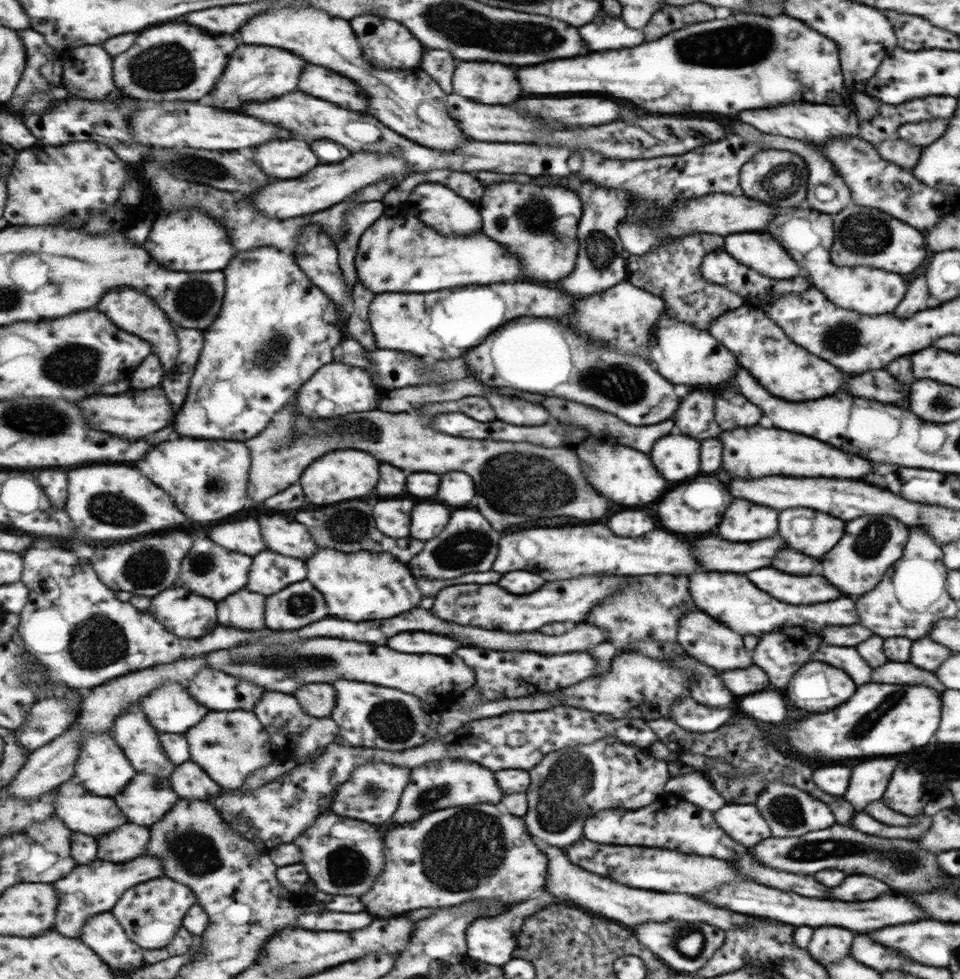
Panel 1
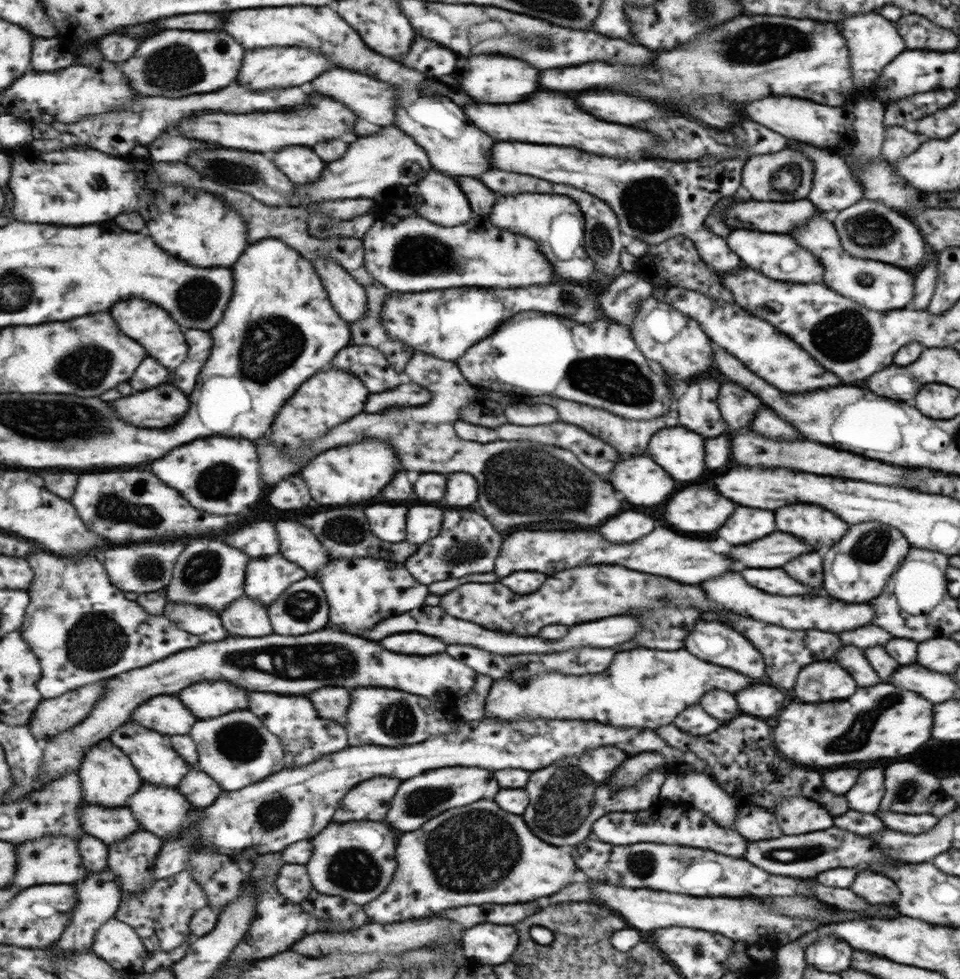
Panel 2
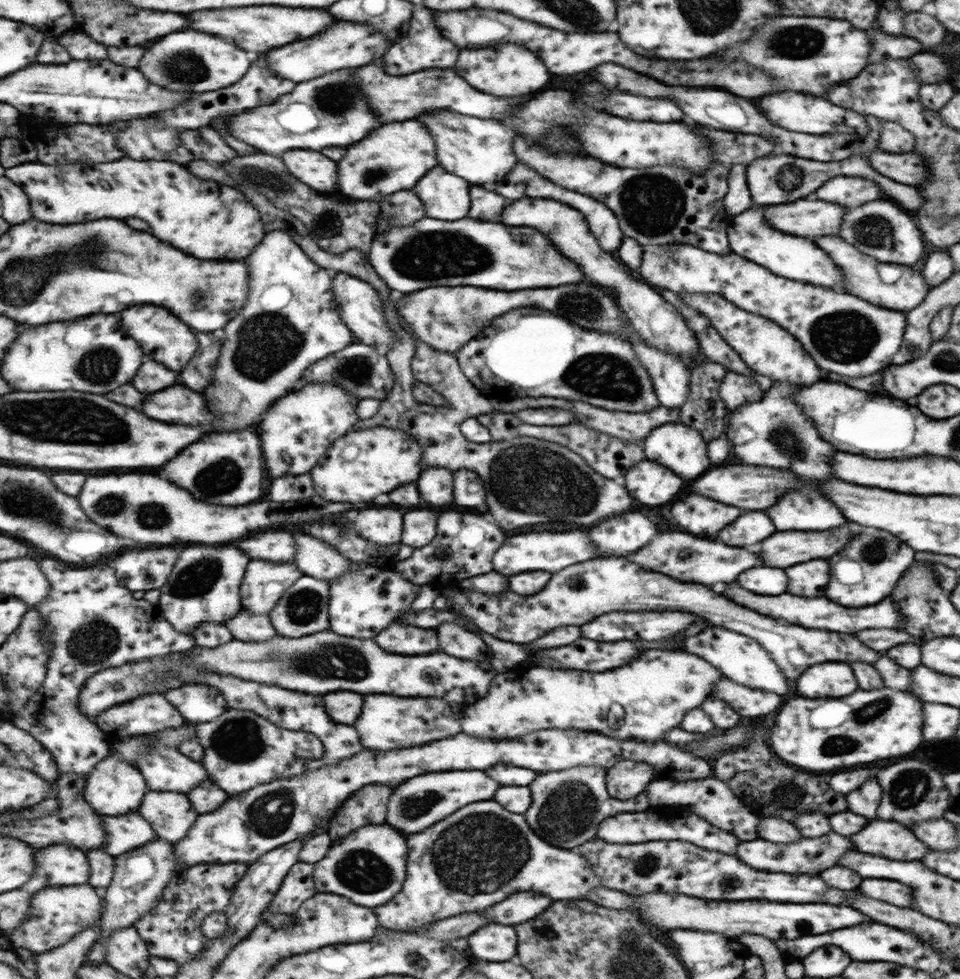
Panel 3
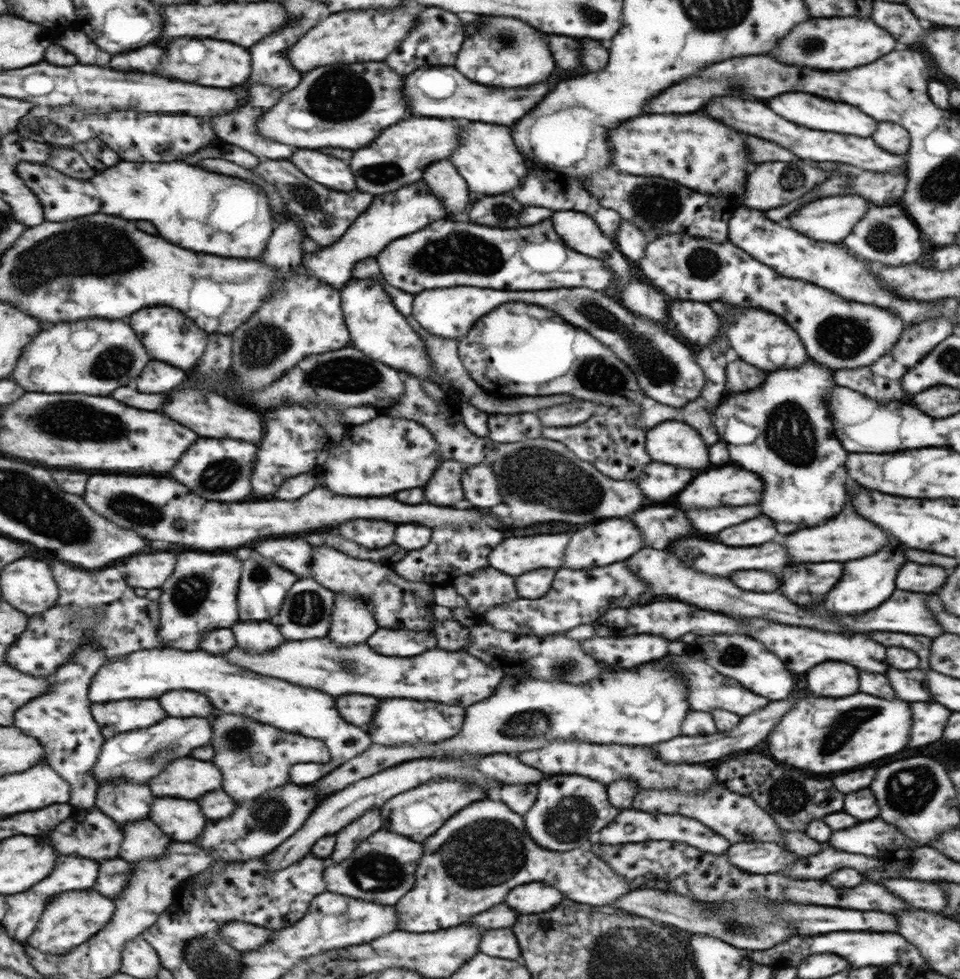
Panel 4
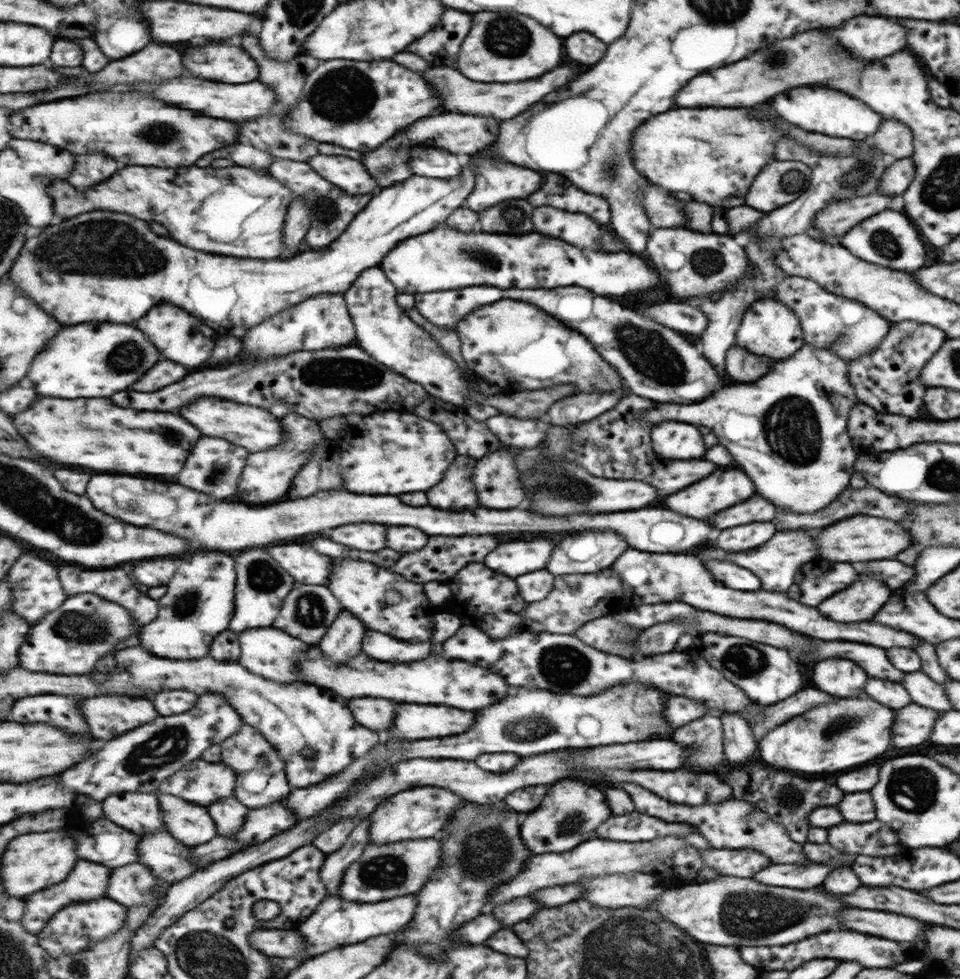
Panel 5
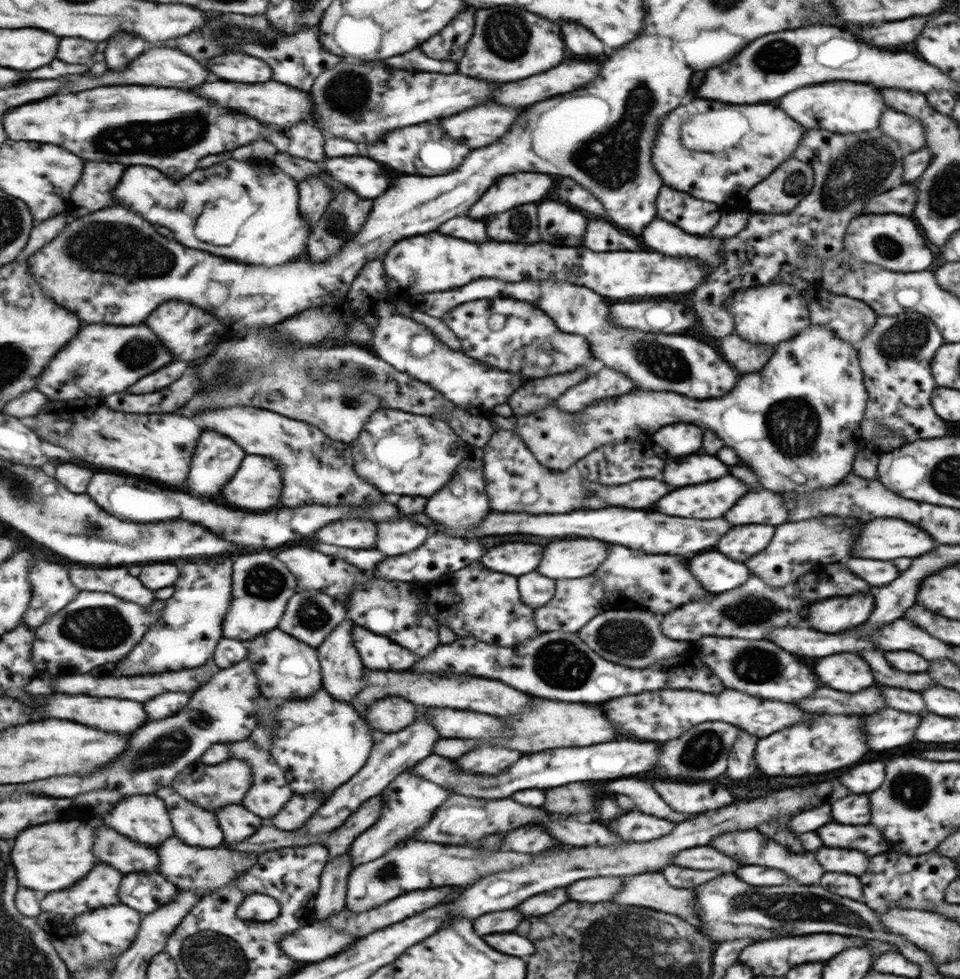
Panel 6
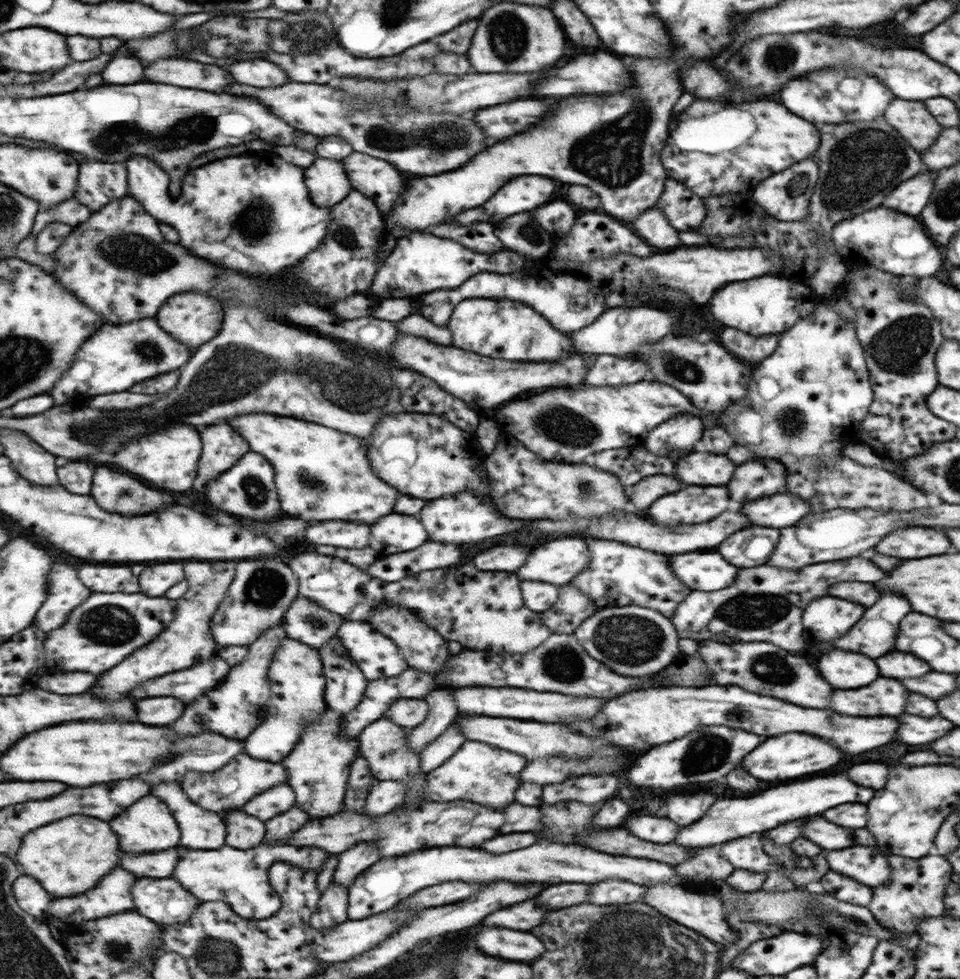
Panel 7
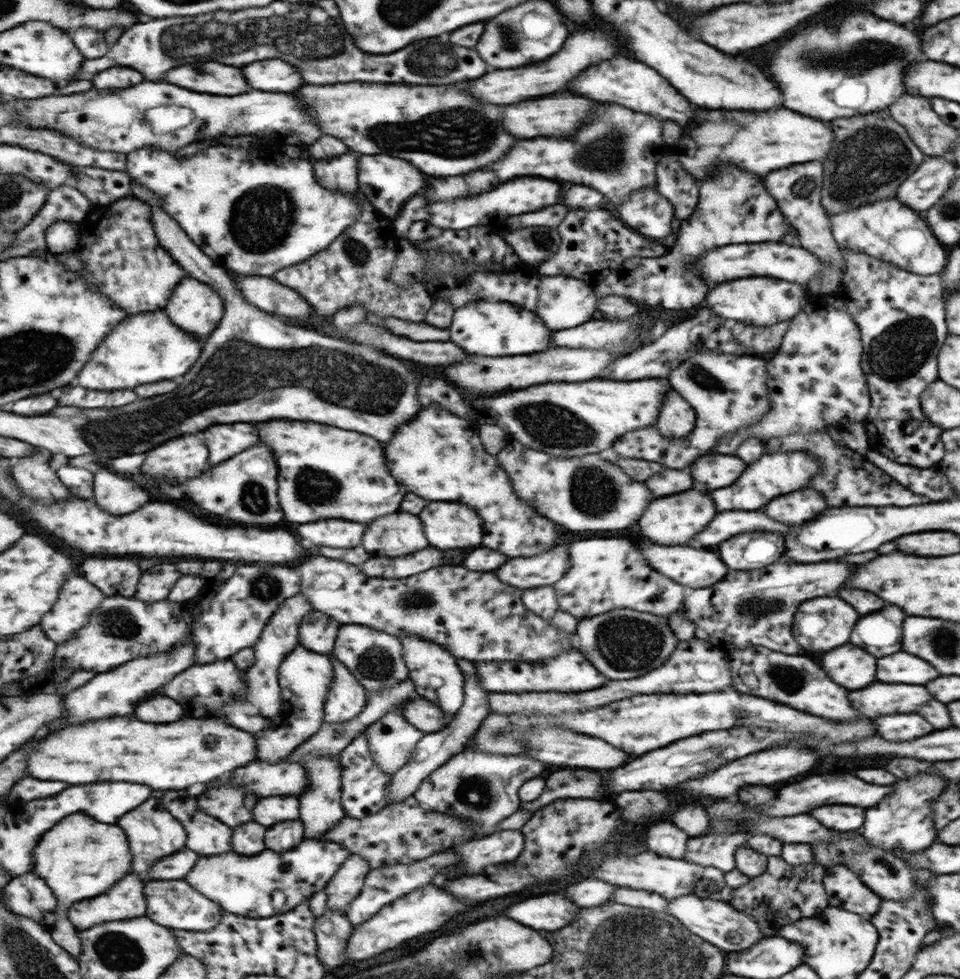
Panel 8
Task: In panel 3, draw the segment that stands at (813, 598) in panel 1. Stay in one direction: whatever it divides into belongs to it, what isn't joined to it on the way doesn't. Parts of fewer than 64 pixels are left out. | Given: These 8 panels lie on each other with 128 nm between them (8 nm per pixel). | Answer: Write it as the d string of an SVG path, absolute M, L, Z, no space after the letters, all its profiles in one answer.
M755 568L747 570L747 574L739 574L741 588L751 590L753 594L763 594L763 596L777 596L785 592L785 574L779 568Z

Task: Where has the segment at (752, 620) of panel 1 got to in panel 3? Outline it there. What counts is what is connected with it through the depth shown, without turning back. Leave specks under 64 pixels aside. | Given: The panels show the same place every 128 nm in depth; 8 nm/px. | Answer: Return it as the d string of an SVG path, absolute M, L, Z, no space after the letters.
M729 584L731 586L731 594L735 594L733 602L741 604L749 610L755 610L759 614L789 622L789 624L799 624L805 628L817 628L817 630L831 630L831 632L845 632L845 634L855 634L859 630L865 628L893 628L893 630L901 630L901 622L903 618L897 614L891 598L887 598L887 602L879 602L879 606L867 606L867 608L843 608L837 606L825 598L797 598L791 594L779 594L779 596L759 596L759 594L751 594L743 588L739 588L737 584Z

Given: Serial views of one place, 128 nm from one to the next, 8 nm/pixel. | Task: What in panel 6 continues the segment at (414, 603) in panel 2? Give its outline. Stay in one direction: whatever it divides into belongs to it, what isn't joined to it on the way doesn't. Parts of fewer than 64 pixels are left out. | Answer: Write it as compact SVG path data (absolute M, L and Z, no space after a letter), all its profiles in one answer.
M347 618L339 624L333 633L327 636L325 644L320 645L318 657L323 658L322 675L324 688L339 702L347 702L361 690L362 660L359 662L354 639L351 638L353 624Z

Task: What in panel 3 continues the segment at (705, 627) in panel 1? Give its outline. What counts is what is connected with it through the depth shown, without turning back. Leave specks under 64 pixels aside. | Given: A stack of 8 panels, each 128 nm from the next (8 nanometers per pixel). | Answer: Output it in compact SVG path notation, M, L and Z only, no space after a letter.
M719 626L705 628L703 632L687 638L684 642L685 652L699 654L699 658L706 659L723 674L723 677L746 686L753 690L773 692L777 696L783 696L787 692L787 678L781 674L781 670L775 666L775 662L769 658L769 654L763 650L760 643L755 642L747 635L737 634L737 631L725 630Z

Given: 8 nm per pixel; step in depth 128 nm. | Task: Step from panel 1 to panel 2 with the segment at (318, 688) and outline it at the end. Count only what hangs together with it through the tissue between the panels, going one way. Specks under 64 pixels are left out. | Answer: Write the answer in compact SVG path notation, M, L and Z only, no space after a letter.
M337 686L323 687L307 696L313 701L318 714L329 720L343 720L347 718L347 704L349 704L349 690Z

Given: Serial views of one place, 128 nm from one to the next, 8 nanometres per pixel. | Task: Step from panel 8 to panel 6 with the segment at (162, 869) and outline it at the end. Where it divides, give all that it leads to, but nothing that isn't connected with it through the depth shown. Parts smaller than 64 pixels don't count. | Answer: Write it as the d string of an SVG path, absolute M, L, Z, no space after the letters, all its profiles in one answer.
M109 826L99 830L99 858L115 866L117 870L131 874L133 872L157 872L161 858L157 850L131 842L123 834L115 832Z

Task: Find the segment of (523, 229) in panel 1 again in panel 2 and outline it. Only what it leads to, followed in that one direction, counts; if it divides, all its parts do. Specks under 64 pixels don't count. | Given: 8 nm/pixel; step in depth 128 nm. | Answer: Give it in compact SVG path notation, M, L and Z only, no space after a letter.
M496 194L495 210L491 210L489 214L489 222L495 227L499 227L514 234L525 235L526 238L539 242L539 246L543 246L543 254L547 254L547 258L551 258L550 266L555 266L555 270L559 270L559 280L567 278L567 280L583 280L591 278L593 274L594 262L585 254L584 249L584 220L578 203L573 202L571 198L561 194Z

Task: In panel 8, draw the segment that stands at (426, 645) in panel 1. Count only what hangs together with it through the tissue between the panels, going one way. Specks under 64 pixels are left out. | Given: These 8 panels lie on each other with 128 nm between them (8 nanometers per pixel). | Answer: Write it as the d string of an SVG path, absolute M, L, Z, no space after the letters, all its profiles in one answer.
M342 625L334 652L366 692L377 692L383 687L390 688L409 677L405 659L401 660L402 643L399 642L399 638L387 634L386 631L375 630L368 626Z

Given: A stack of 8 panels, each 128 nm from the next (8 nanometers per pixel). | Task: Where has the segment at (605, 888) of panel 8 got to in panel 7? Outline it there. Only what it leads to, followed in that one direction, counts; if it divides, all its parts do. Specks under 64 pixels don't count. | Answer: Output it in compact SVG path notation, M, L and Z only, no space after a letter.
M583 883L557 884L545 888L539 896L537 902L549 910L565 908L579 903L585 903L589 892L589 885Z

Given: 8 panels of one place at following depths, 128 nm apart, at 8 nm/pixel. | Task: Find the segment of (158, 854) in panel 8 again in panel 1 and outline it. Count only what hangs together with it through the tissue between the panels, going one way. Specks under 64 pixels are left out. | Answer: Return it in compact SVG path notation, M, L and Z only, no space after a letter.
M95 733L84 737L82 752L77 761L76 779L90 794L114 798L127 790L137 774L138 770L135 770L126 752L109 733Z

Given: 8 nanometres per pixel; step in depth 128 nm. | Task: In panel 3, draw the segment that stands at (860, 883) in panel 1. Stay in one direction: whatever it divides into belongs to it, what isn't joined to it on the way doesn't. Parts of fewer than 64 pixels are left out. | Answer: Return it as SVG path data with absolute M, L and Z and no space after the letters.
M863 878L859 884L859 890L867 898L877 898L895 906L911 906L913 904L913 890L909 886L903 886L893 880L883 878Z

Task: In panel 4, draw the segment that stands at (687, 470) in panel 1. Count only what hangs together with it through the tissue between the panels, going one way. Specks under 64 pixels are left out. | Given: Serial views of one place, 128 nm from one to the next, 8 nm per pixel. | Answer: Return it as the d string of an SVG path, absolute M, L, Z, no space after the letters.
M683 421L660 422L645 434L645 450L652 461L663 460L681 468L707 466L707 446Z

